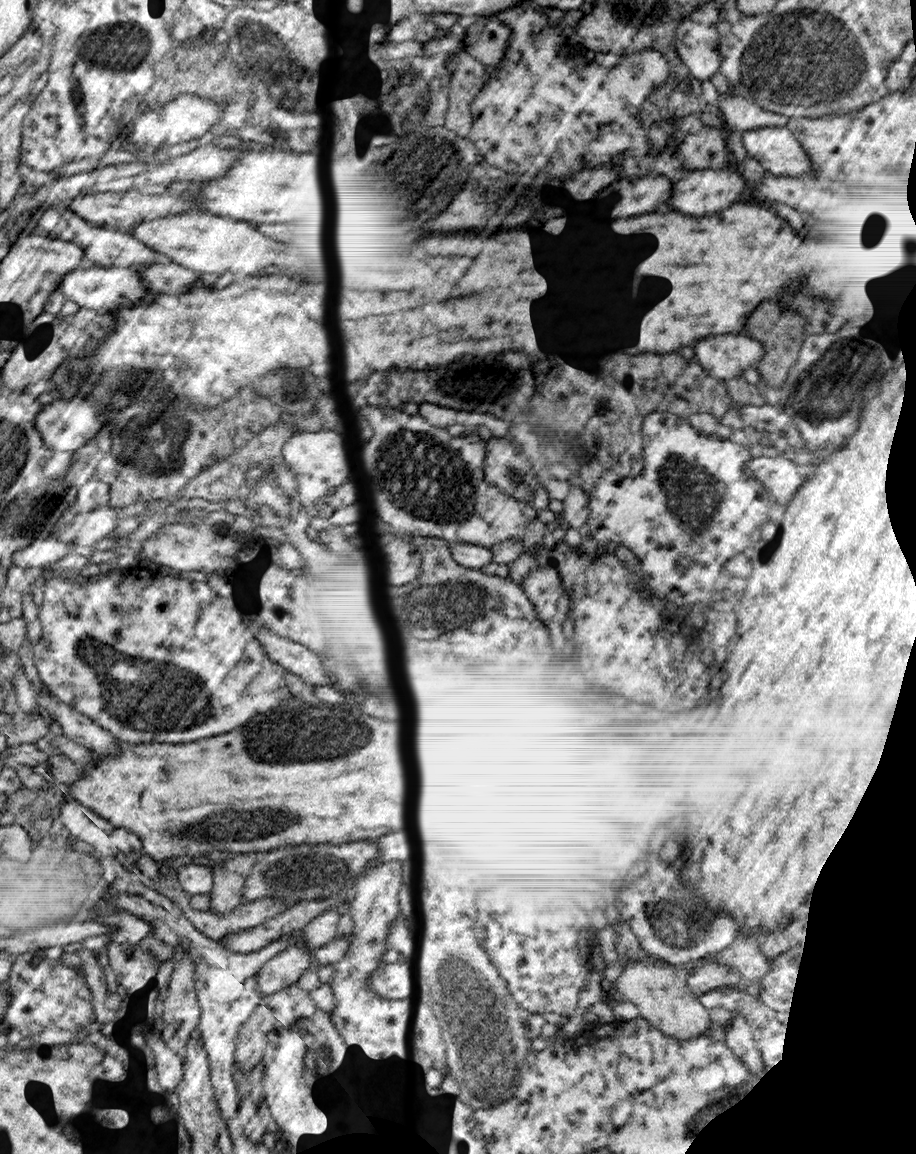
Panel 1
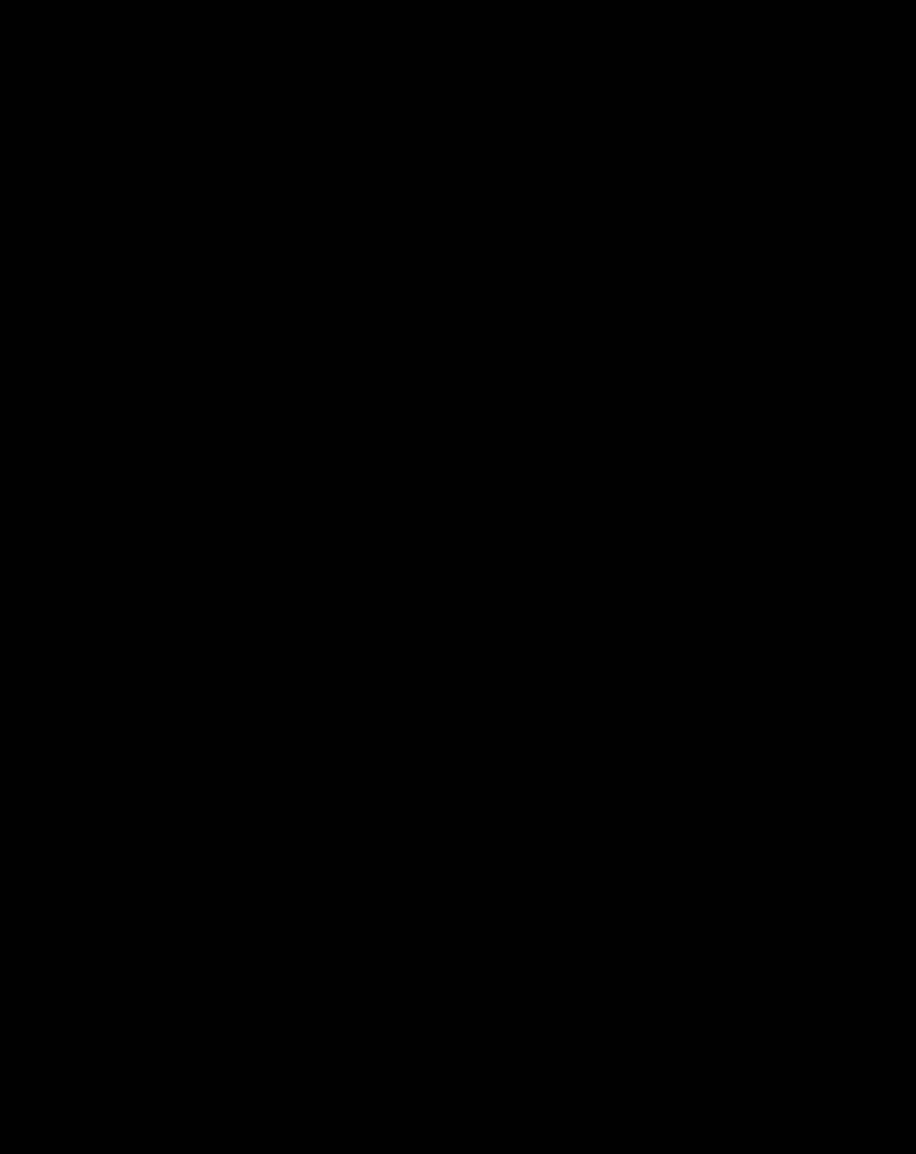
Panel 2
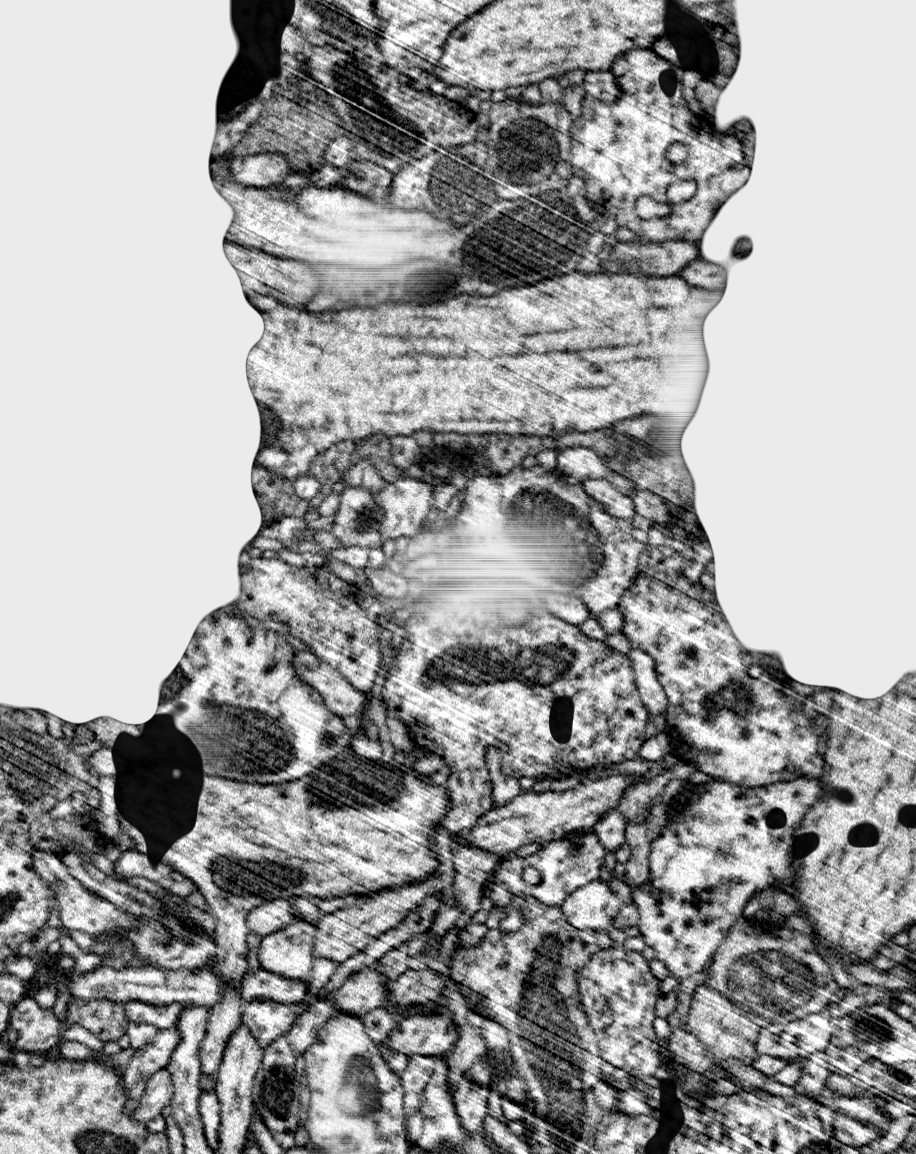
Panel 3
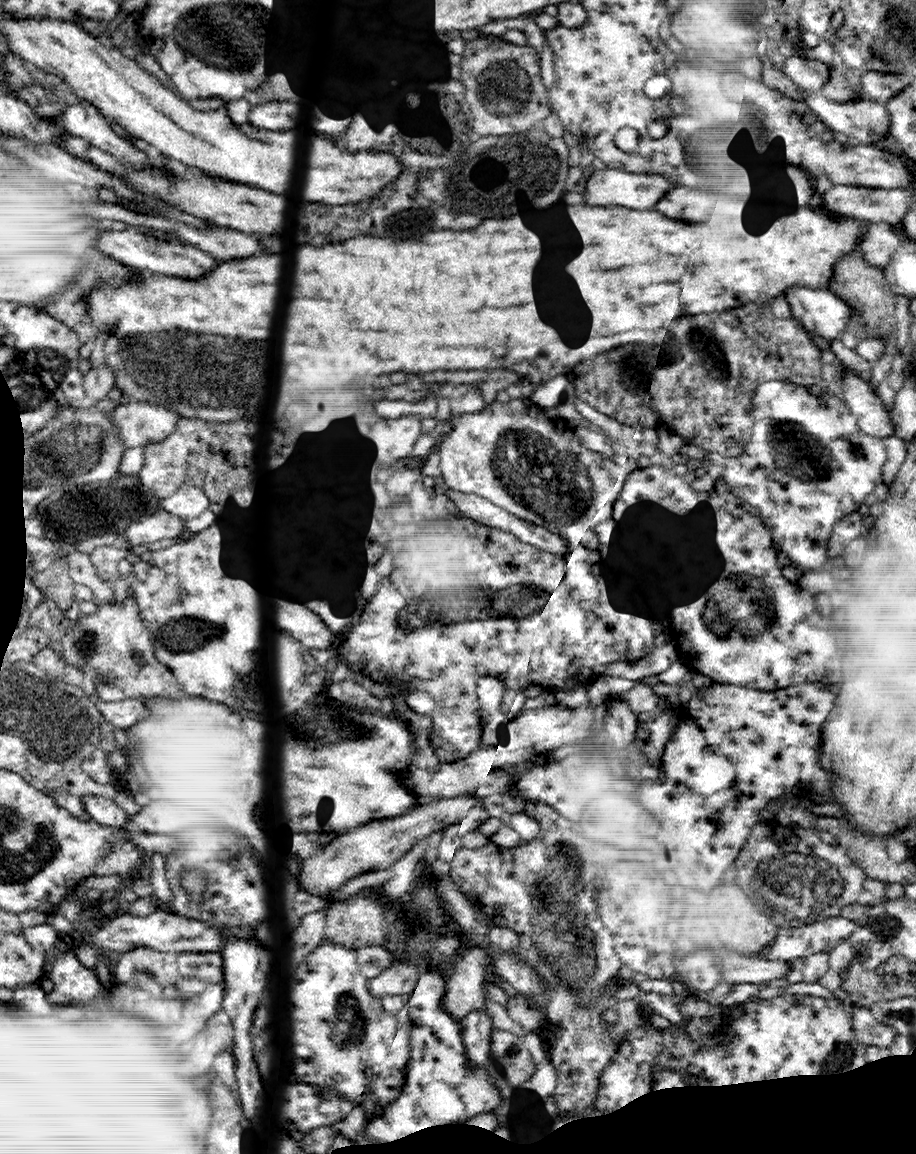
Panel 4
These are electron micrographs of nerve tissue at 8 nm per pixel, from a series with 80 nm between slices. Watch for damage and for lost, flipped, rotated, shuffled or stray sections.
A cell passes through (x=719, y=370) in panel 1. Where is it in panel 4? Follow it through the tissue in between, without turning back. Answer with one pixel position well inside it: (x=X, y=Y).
(x=821, y=312)

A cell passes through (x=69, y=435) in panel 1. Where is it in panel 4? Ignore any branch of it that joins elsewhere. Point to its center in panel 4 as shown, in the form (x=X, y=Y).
(x=142, y=424)

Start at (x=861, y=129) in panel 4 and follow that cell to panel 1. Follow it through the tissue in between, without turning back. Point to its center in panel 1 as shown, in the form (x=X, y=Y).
(x=782, y=155)

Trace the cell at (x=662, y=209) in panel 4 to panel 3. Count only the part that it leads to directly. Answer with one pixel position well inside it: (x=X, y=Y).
(x=710, y=271)

